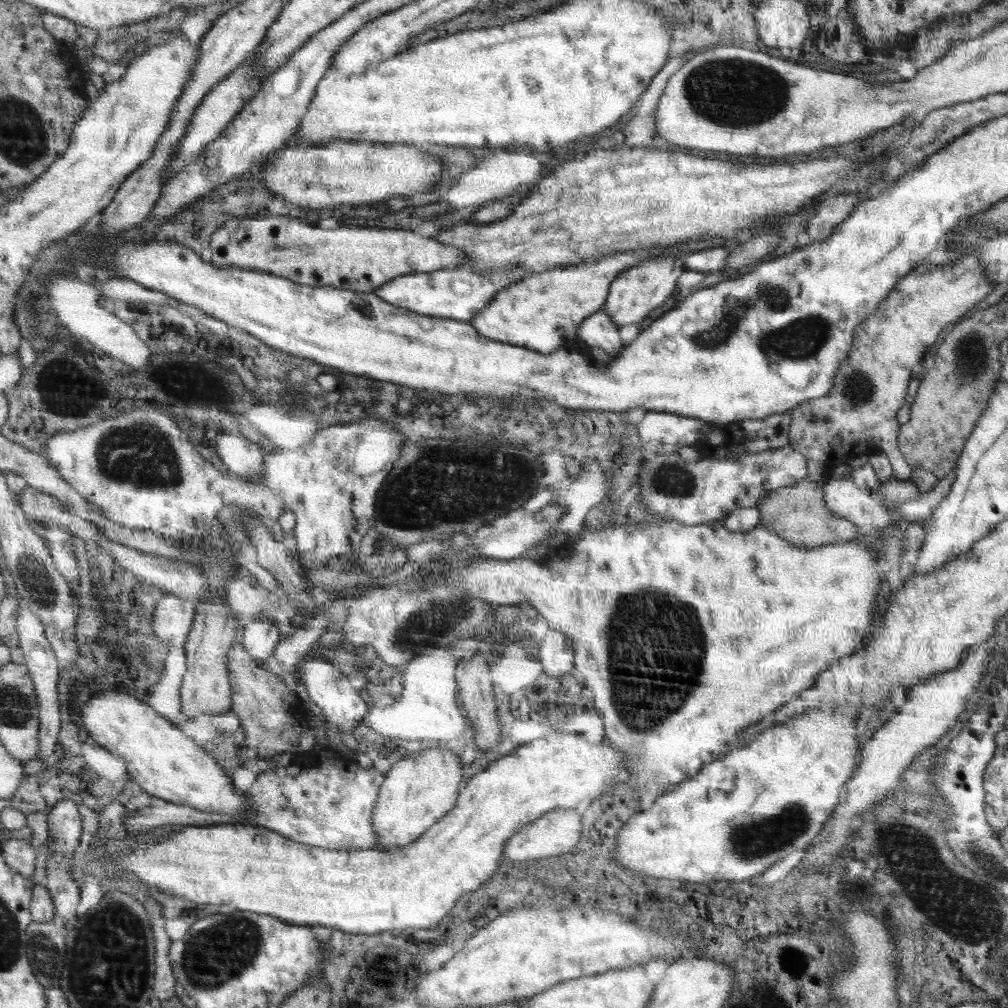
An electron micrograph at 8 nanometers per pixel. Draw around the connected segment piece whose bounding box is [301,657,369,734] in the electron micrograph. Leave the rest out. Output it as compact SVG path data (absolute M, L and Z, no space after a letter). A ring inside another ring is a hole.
M312 657L304 661L301 666L301 682L311 700L322 710L326 721L336 726L340 734L354 732L356 727L363 725L368 714L368 705L360 698L359 690L351 687L350 679L327 658Z

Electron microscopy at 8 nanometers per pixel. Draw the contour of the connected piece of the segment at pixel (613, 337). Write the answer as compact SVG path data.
M601 310L582 322L578 330L578 339L590 347L597 346L616 355L626 346L618 336L619 329L611 316Z

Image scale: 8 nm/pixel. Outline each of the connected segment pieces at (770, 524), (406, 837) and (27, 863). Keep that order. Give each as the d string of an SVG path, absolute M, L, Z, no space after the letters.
M810 480L798 481L795 485L768 492L762 504L756 506L762 512L762 523L780 537L796 546L819 547L848 540L856 540L859 528L854 523L840 518L826 507L820 484Z
M424 750L394 764L379 788L379 800L372 816L375 832L379 833L379 840L374 847L394 850L415 842L452 811L466 783L460 762L458 756L448 750Z
M10 839L2 843L2 853L8 865L29 878L36 872L38 850L28 839Z

